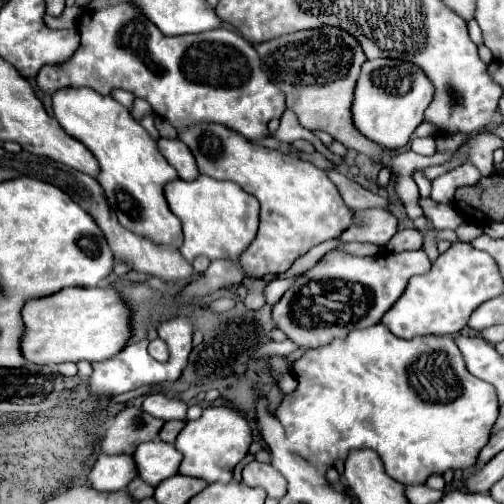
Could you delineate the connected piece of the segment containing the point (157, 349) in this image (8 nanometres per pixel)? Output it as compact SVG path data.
M158 338L150 342L148 352L150 352L150 356L156 358L158 362L166 362L166 360L168 360L168 348L166 348L166 344L164 344L162 340L158 340Z

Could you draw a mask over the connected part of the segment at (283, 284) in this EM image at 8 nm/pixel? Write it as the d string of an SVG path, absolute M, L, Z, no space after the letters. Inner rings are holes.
M290 278L290 280L270 280L268 284L266 284L266 288L264 288L264 296L266 296L266 304L270 304L270 306L274 306L276 304L276 300L288 290L288 286L294 282L294 278Z

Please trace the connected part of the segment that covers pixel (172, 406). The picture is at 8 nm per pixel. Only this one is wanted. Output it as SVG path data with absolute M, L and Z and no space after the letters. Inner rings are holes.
M154 392L154 394L144 396L142 410L152 414L154 418L162 418L162 420L186 420L188 406L182 400L174 400L164 394Z

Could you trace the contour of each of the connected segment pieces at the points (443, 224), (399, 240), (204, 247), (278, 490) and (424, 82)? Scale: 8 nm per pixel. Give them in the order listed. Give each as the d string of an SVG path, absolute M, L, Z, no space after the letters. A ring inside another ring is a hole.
M420 198L418 204L424 210L424 216L432 220L436 230L444 230L444 228L456 230L464 222L464 218L456 212L452 204L438 204L432 198Z
M408 228L408 230L400 230L396 232L396 236L388 242L388 250L390 252L404 252L404 250L420 250L424 242L424 234L416 228Z
M198 176L196 180L172 180L164 186L164 196L170 210L180 218L184 228L184 244L180 254L192 262L196 256L204 254L210 260L230 258L236 260L242 250L254 240L258 230L258 200L244 192L234 182L222 182L208 176Z
M256 460L246 464L242 470L242 480L248 486L262 486L270 498L282 498L286 494L284 476L270 464L262 464Z
M394 58L366 60L354 92L354 124L366 138L388 150L398 150L408 144L412 132L424 122L424 110L432 98L432 82L428 82L428 76L416 64Z

